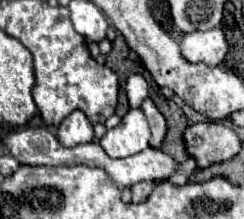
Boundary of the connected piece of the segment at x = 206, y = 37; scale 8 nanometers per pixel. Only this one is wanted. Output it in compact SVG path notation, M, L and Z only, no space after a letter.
M213 28L207 32L193 32L181 40L181 54L191 64L207 64L219 66L227 54L227 42L221 28Z

